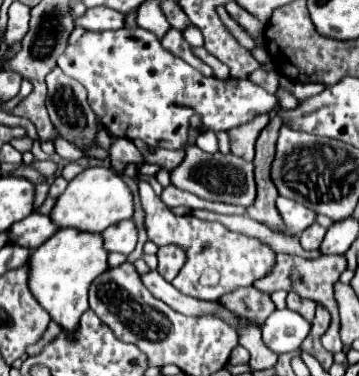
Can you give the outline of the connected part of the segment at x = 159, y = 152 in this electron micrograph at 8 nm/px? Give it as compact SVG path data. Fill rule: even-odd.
M134 139L134 145L140 149L142 157L146 163L156 163L162 165L164 169L172 171L172 167L178 167L178 163L182 163L184 155L186 155L186 147L182 147L182 151L170 151L170 149L154 149L154 153L146 151L148 145L140 143L140 139Z

